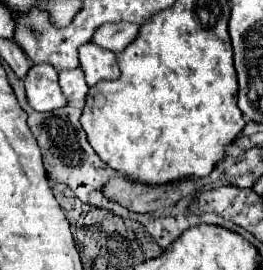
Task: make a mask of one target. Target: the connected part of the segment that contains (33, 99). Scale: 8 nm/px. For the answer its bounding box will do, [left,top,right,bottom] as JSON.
[23,65,67,111]

